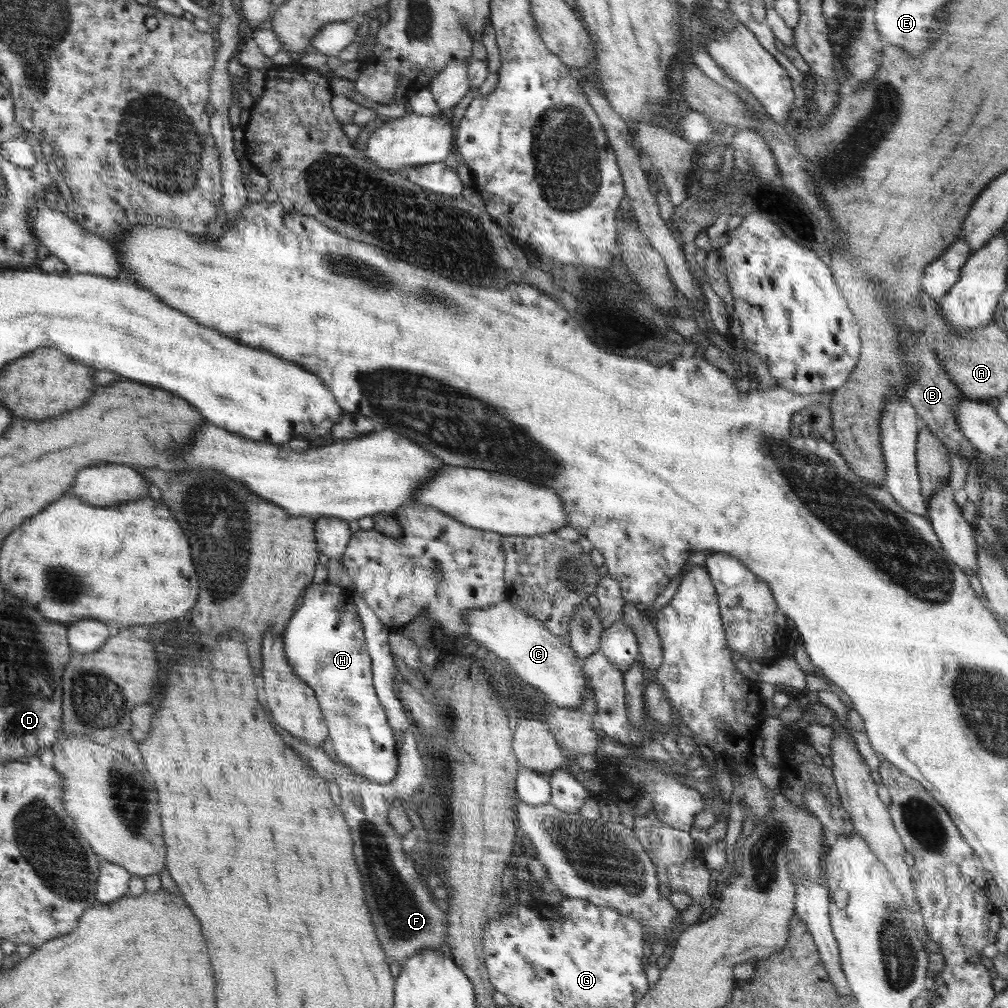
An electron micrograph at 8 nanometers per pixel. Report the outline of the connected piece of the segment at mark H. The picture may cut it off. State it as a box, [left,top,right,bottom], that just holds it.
[284,582,400,783]

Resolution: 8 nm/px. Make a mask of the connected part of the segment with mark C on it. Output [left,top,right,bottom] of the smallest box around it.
[466,599,586,709]

